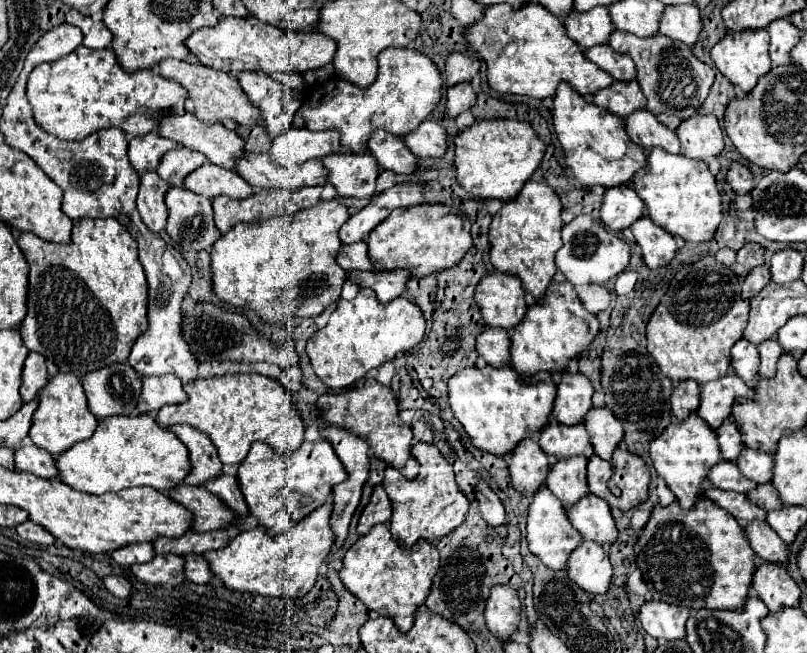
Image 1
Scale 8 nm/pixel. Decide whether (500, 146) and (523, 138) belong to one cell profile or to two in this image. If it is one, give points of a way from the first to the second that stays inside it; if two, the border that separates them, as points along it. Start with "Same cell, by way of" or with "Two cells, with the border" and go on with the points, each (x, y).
Same cell, by way of (513, 145)

